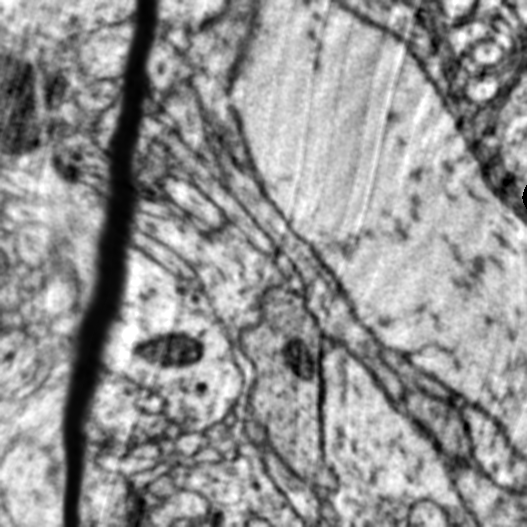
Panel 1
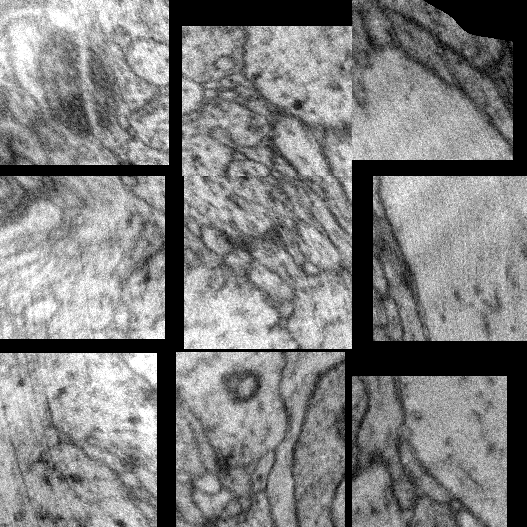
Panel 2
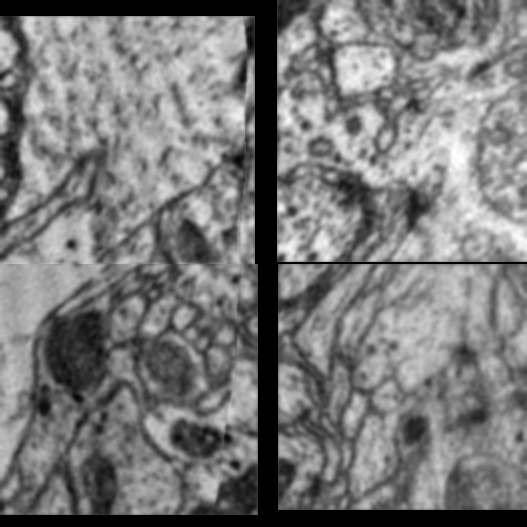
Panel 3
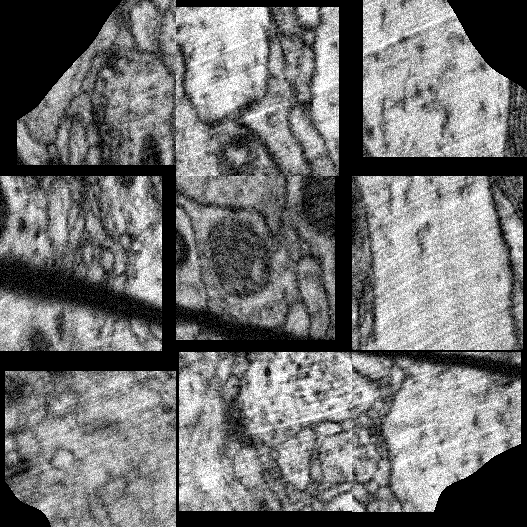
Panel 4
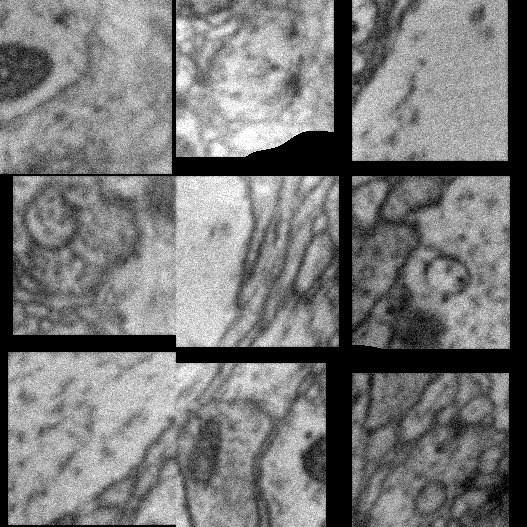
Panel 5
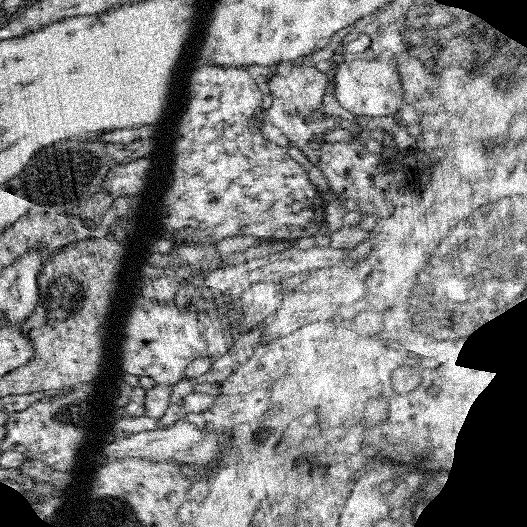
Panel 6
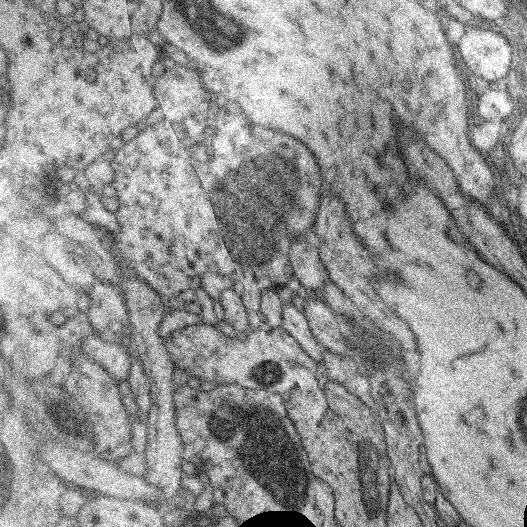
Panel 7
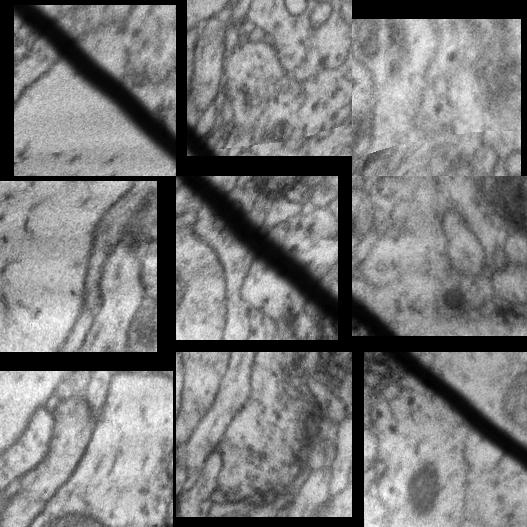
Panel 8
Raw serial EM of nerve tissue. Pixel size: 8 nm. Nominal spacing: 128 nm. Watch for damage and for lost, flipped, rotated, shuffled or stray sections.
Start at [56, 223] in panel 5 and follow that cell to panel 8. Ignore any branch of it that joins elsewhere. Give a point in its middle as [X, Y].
[302, 52]

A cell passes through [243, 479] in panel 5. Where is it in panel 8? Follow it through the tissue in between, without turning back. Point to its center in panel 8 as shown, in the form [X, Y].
[186, 305]

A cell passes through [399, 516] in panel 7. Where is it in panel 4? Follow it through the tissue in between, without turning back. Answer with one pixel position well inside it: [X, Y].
[269, 116]

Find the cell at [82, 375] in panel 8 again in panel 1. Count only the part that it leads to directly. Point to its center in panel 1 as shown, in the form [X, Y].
[413, 381]

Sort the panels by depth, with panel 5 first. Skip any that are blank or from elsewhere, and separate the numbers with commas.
5, 1, 2, 8, 4, 6, 3, 7

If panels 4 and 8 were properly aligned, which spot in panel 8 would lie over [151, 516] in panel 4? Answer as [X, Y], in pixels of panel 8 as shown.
[464, 154]

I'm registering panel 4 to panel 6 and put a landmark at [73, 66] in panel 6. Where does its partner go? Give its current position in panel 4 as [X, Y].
[448, 224]

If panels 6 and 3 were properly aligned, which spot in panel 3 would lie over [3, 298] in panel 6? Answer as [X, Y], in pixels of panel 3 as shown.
[59, 491]

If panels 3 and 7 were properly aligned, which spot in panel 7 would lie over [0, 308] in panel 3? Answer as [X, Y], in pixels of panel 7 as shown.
[458, 306]

